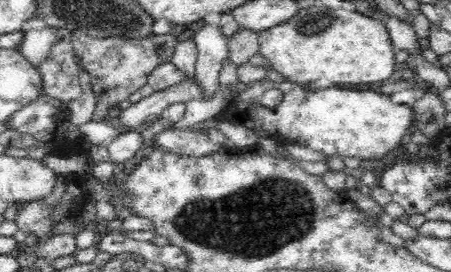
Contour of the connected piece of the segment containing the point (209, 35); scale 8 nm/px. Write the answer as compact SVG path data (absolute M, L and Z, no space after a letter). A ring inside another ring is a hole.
M206 23L193 35L192 41L198 48L195 64L195 79L203 87L203 98L212 97L219 88L219 70L228 56L228 40L221 27Z

